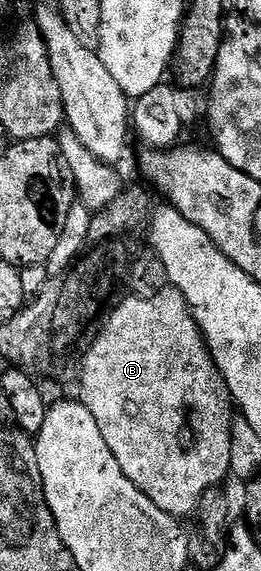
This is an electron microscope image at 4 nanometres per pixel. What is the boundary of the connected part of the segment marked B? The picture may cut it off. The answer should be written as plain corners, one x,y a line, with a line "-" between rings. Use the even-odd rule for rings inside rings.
163,288
160,289
157,296
152,298
127,297
120,301
119,307
109,316
109,320
103,325
102,332
82,360
81,369
77,374
79,386
83,389
81,401
85,408
89,408
89,412
93,412
93,420
97,420
97,428
101,428
101,436
105,436
105,444
109,444
109,452
113,452
113,456
117,456
117,464
121,464
121,472
125,472
128,480
142,494
149,496
149,500
153,500
157,504
157,508
161,508
161,512
172,514
174,518
183,520
186,519
186,514
187,517
194,515
195,511
199,509
199,503
206,495
203,494
206,490
213,489
223,477
227,478
231,474
230,440
233,417
231,390
223,378
223,373
215,367
211,353
207,350
207,343
203,341
199,325
191,314
191,306
181,291
174,288

